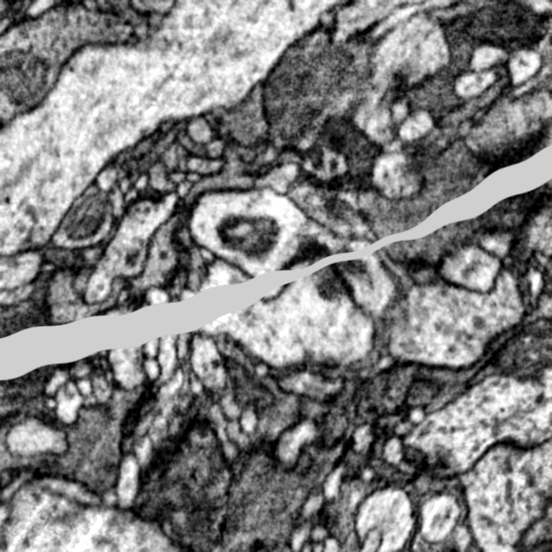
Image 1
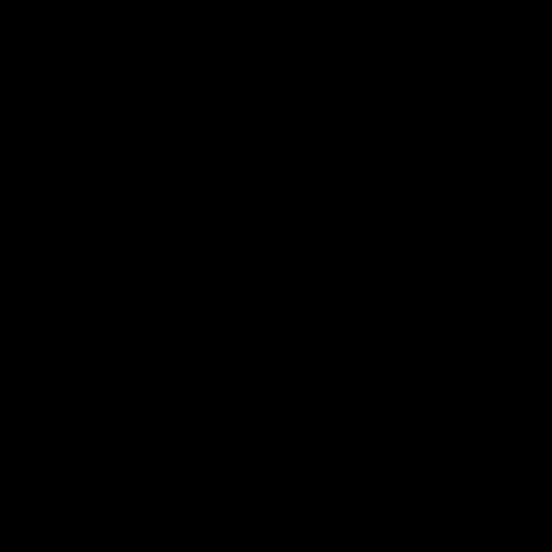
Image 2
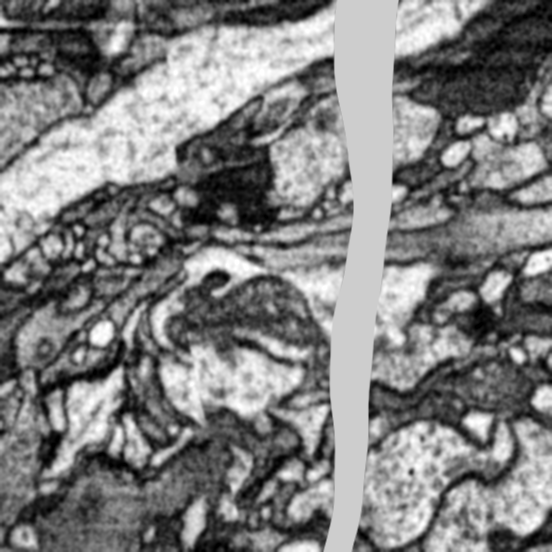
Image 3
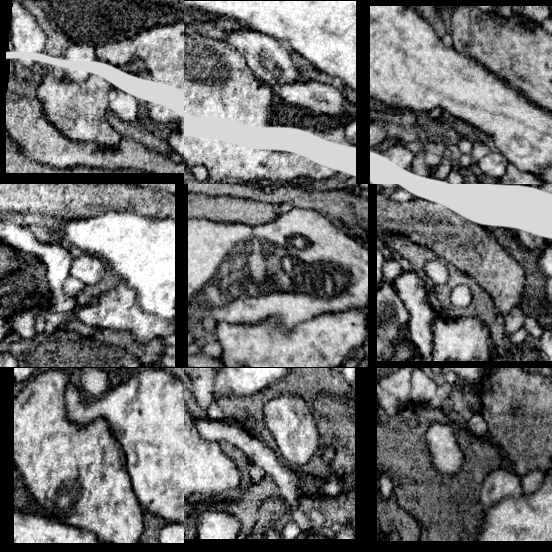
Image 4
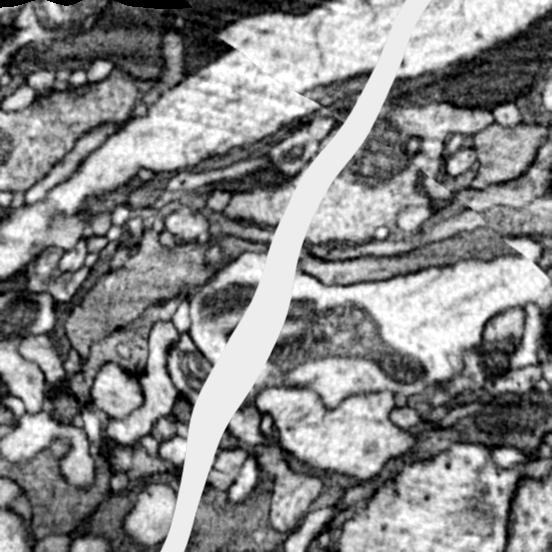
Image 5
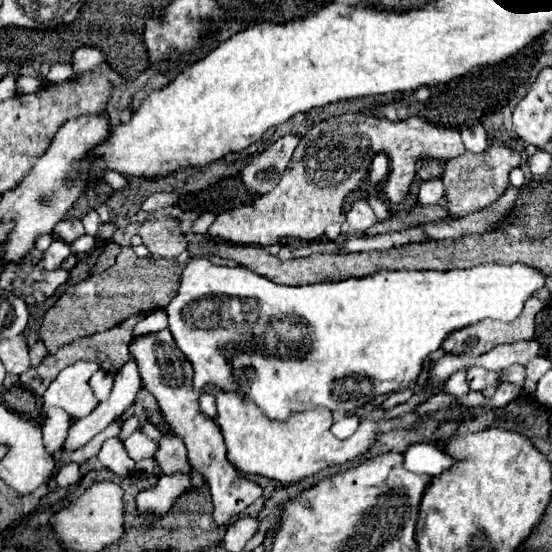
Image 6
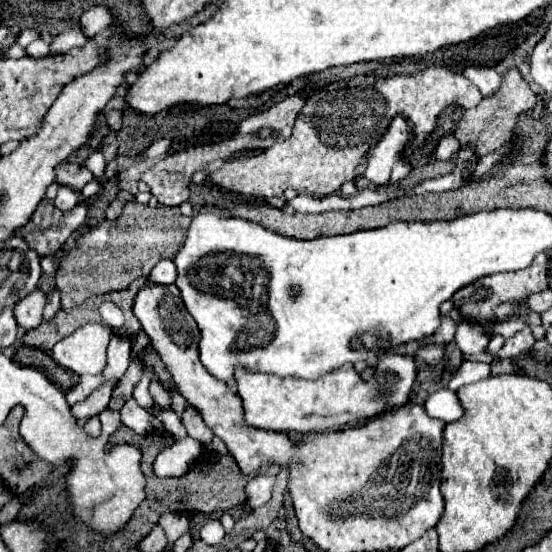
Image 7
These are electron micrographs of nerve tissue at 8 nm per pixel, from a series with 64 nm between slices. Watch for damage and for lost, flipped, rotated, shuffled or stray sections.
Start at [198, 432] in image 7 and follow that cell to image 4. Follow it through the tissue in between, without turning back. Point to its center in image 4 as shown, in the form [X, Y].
[398, 384]

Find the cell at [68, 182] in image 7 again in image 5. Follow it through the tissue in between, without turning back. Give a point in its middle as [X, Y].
[100, 223]

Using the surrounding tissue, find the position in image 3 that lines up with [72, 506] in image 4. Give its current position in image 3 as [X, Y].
[493, 544]

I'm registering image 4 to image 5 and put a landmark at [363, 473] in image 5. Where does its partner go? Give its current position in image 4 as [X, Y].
[221, 401]

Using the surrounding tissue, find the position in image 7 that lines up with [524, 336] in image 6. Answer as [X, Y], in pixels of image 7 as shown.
[532, 287]

